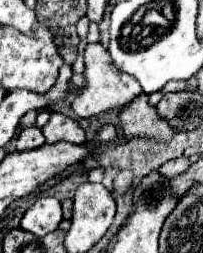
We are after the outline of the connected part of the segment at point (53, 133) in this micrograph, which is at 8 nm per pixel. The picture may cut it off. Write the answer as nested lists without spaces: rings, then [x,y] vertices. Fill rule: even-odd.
[[[51,113],[49,123],[41,129],[47,137],[47,143],[55,143],[61,137],[71,137],[71,143],[85,143],[85,131],[79,127],[79,123],[63,113]],[[53,137],[53,139],[51,139]]]

